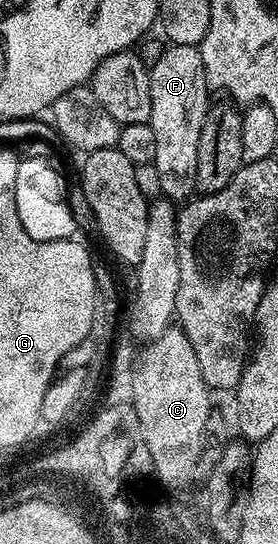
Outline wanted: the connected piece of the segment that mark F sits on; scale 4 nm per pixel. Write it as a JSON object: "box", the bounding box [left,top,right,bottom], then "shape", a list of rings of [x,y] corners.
{"box":[150,44,211,203],"shape":[[[170,44],[150,68],[150,125],[155,134],[156,155],[153,164],[159,171],[162,194],[174,203],[188,200],[196,190],[199,135],[202,134],[206,111],[211,104],[211,90],[203,69],[201,50],[193,45]]]}

